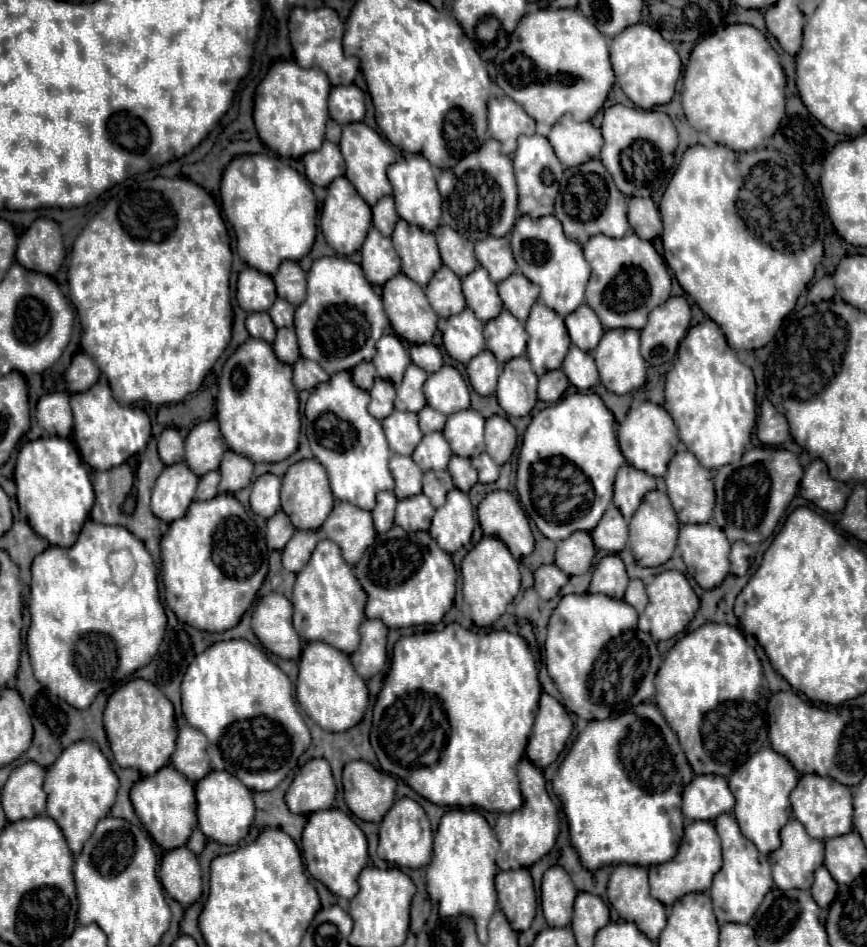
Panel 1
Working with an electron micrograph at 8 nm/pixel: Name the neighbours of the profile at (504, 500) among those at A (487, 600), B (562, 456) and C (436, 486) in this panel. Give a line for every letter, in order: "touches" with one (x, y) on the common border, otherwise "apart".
A: touches (505, 545)
B: touches (523, 510)
C: apart

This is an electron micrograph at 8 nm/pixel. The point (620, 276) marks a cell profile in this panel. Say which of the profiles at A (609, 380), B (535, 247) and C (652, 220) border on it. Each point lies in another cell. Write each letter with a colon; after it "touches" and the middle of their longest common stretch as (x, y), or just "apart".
A: touches (623, 328)
B: touches (590, 272)
C: touches (640, 238)

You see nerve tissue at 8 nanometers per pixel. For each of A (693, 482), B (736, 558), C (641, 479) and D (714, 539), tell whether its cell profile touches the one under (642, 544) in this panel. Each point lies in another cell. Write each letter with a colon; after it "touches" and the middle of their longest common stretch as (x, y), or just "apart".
A: touches (673, 507)
B: apart
C: touches (641, 502)
D: touches (677, 538)

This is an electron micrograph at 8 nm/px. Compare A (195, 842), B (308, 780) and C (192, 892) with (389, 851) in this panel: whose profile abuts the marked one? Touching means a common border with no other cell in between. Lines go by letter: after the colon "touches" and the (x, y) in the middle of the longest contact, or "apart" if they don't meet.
A: apart
B: apart
C: apart

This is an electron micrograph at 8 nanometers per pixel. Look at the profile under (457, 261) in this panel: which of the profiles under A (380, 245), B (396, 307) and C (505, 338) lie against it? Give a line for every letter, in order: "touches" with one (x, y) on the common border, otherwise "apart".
A: apart
B: apart
C: apart

